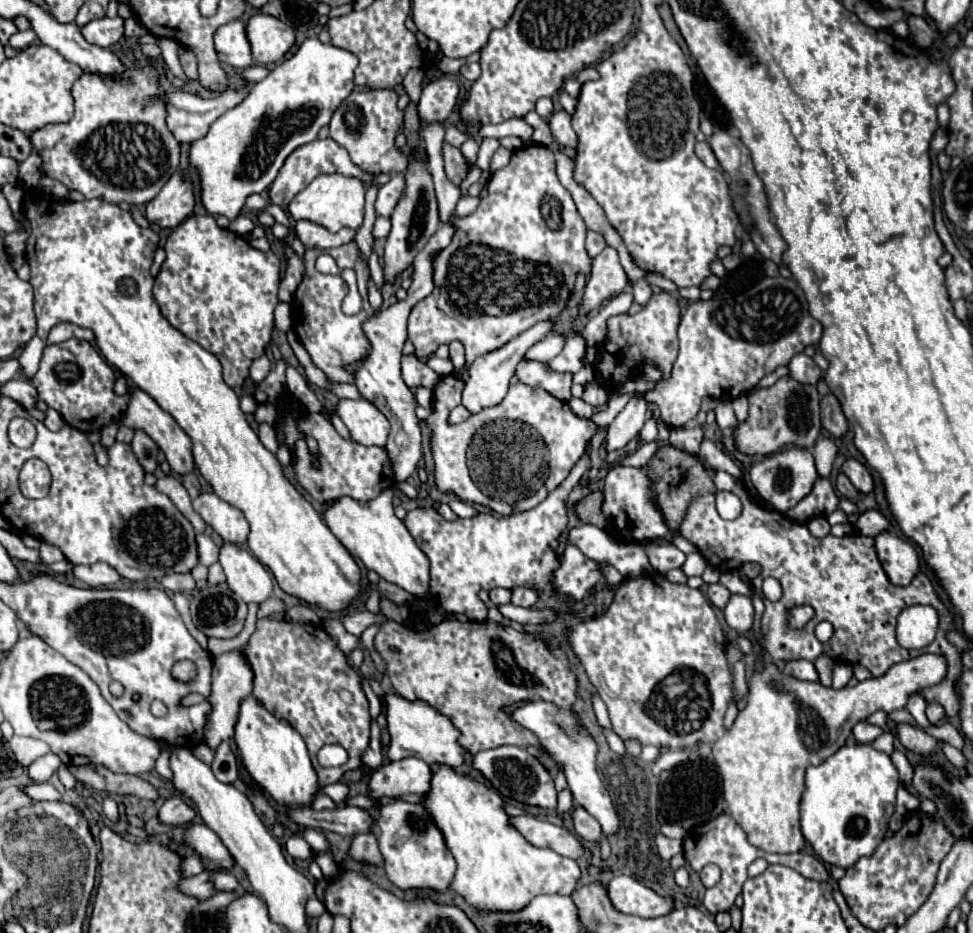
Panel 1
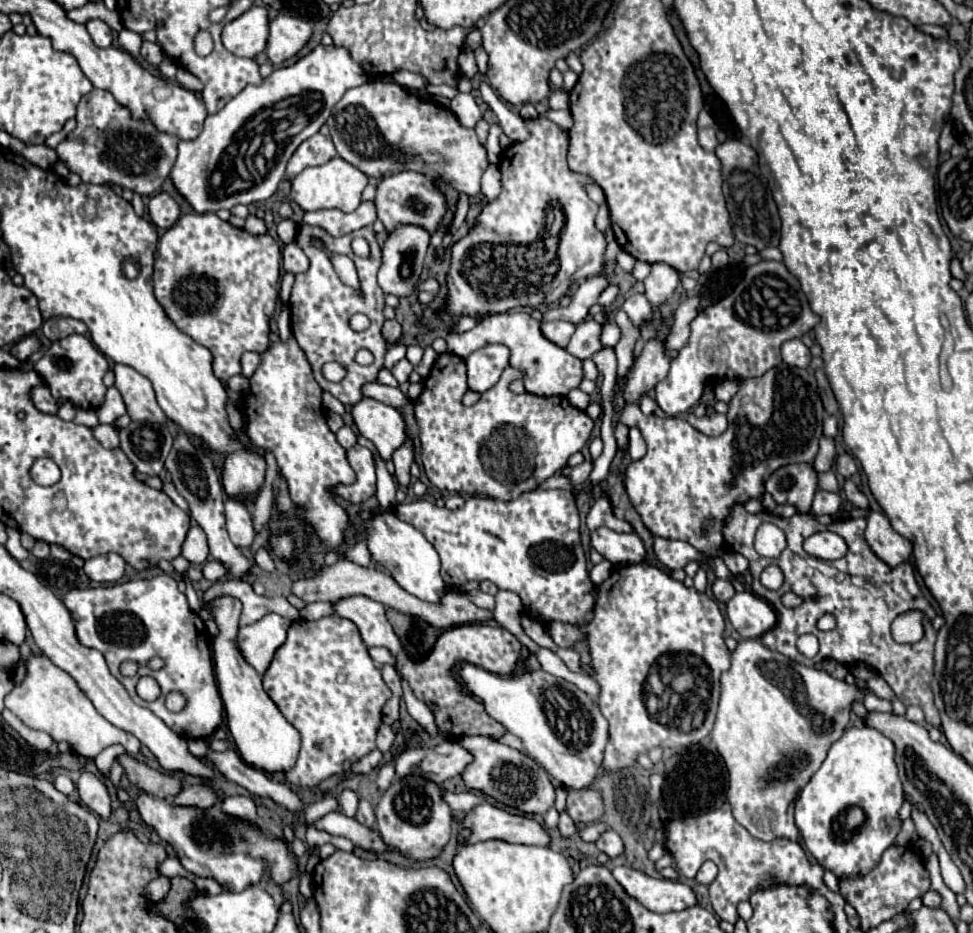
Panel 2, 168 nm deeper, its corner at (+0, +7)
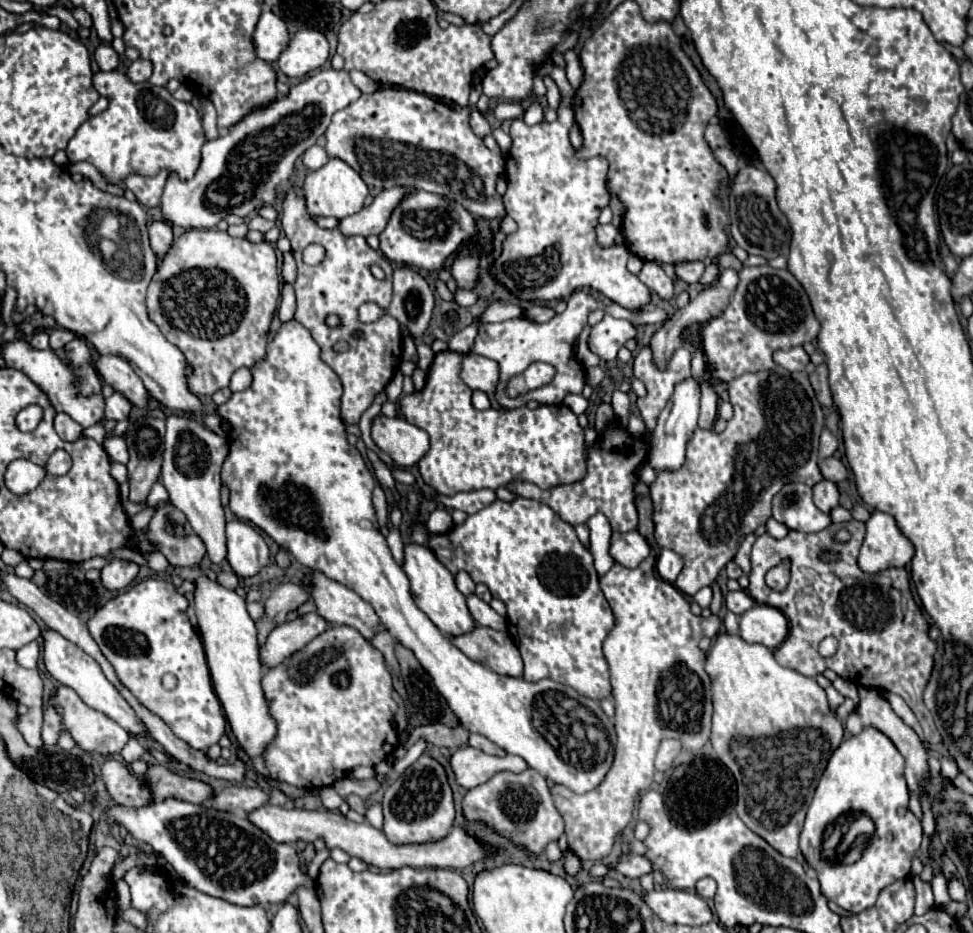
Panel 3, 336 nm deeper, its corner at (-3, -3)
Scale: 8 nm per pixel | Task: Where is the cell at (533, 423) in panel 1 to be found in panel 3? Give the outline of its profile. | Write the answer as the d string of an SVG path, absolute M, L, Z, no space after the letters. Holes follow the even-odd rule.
M445 350L435 354L433 366L427 374L427 384L421 392L403 396L399 402L401 414L413 426L419 426L429 434L429 452L419 460L419 472L425 484L435 488L439 494L451 496L457 492L471 492L481 488L497 490L511 482L531 482L539 488L553 488L557 484L569 484L585 476L583 444L585 432L577 422L577 416L565 404L539 406L535 410L523 408L489 408L475 410L471 404L471 390L461 382L461 354Z

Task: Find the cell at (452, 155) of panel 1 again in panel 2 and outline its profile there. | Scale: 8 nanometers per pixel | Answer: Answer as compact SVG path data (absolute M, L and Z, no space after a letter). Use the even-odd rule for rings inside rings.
M372 80L350 88L334 106L326 124L338 156L368 178L380 180L414 170L442 180L462 194L480 194L480 178L488 168L486 148L472 128L462 126L454 112L436 100L422 100L392 80ZM400 156L408 156L408 160L400 162Z

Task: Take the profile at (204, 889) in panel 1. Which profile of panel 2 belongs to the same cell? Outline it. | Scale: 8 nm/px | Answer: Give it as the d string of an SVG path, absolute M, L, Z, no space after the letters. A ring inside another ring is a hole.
M158 876L150 880L150 884L146 886L146 900L150 900L150 904L156 904L166 896L168 890L170 890L170 878Z

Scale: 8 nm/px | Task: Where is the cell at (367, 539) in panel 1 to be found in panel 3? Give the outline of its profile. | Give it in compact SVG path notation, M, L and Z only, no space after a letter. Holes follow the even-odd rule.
M405 542L403 552L405 552L403 570L411 580L411 594L413 594L413 600L417 604L417 608L421 612L425 612L429 616L429 620L445 634L457 636L457 634L465 634L465 632L473 630L475 624L473 624L473 618L467 610L465 596L457 590L455 578L437 560L437 556L427 546L421 546L421 544L415 544L415 542Z

